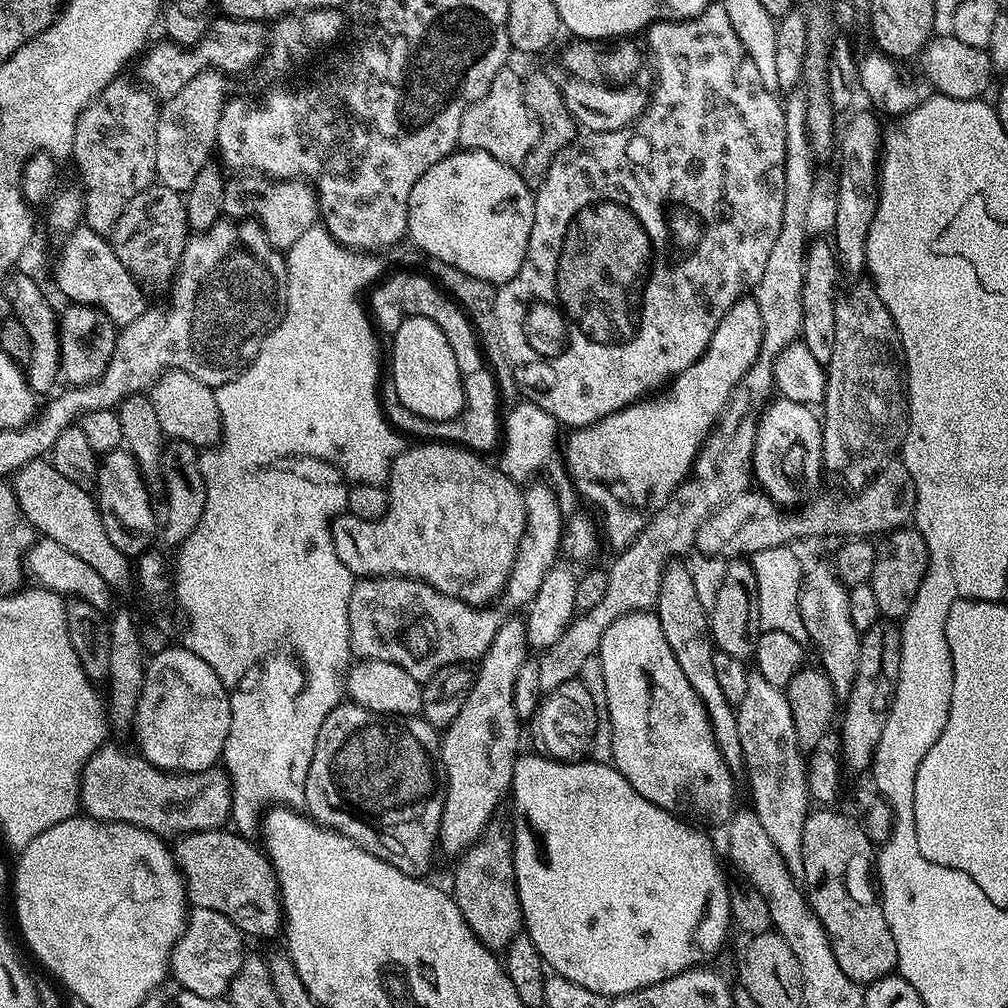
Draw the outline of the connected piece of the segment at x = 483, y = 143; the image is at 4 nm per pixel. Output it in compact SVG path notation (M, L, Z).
M505 66L490 82L490 90L478 98L462 114L462 126L458 130L459 147L469 152L485 152L490 158L498 158L498 162L506 162L518 166L534 150L540 141L540 123L538 118L526 106L524 97L524 81L521 73L516 73L512 66Z

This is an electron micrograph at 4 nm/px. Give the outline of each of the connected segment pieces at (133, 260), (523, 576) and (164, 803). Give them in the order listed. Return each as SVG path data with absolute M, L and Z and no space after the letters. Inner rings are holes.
M154 182L128 200L118 222L112 227L110 243L118 262L122 262L122 266L126 266L128 273L141 285L167 285L175 277L190 235L184 202L181 193Z
M540 482L529 483L523 489L528 528L516 551L510 577L512 604L520 610L527 609L528 605L532 603L534 594L538 594L538 586L542 586L542 578L546 578L546 574L551 568L557 567L556 555L562 552L562 533L566 528L566 516L560 513L559 498L546 485L536 483Z
M106 742L89 758L80 775L80 808L93 820L113 820L123 824L136 824L168 838L171 832L187 834L205 832L211 828L224 828L232 814L232 781L219 767L205 772L163 772L139 754L127 752L113 742Z

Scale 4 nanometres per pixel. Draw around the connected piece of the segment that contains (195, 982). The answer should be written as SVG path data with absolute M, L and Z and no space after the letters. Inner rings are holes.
M192 908L184 921L184 933L172 948L171 979L190 994L202 994L202 998L223 997L231 989L232 980L244 961L244 943L245 937L230 918L218 914L218 910Z

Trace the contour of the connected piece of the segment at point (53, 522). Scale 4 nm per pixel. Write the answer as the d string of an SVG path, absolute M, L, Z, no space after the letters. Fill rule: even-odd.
M44 458L19 468L11 477L10 487L16 493L16 500L20 503L25 518L32 523L33 529L41 537L58 542L58 546L70 550L70 554L78 554L78 558L82 558L82 562L86 562L86 566L94 566L94 570L98 570L98 574L102 574L102 582L106 582L108 587L117 593L126 591L130 586L133 587L133 561L124 556L122 550L118 550L118 546L114 546L114 542L110 542L109 536L106 535L106 526L102 526L100 509L97 508L93 493L89 489L80 488L68 478L64 478L54 465Z

